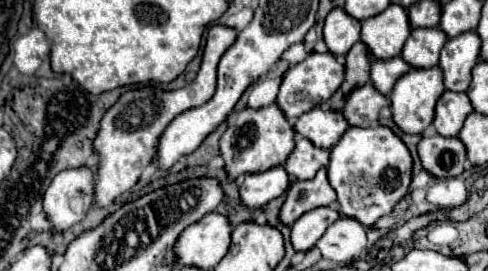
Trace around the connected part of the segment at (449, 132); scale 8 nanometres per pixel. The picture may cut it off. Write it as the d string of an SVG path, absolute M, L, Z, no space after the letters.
M444 91L444 95L436 103L434 127L444 137L456 137L464 125L464 119L470 113L472 113L472 105L466 93Z

